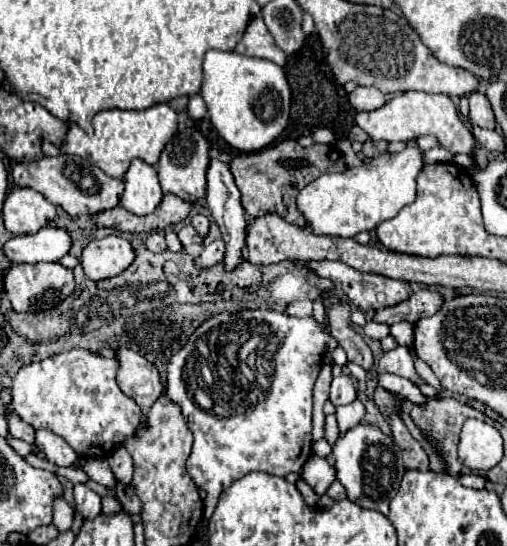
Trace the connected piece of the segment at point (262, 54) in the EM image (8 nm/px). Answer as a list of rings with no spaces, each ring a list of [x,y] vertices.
[[[253,18],[245,30],[243,40],[237,44],[235,52],[253,58],[265,58],[279,66],[285,66],[285,54],[277,48],[273,36],[269,34],[263,18]]]

